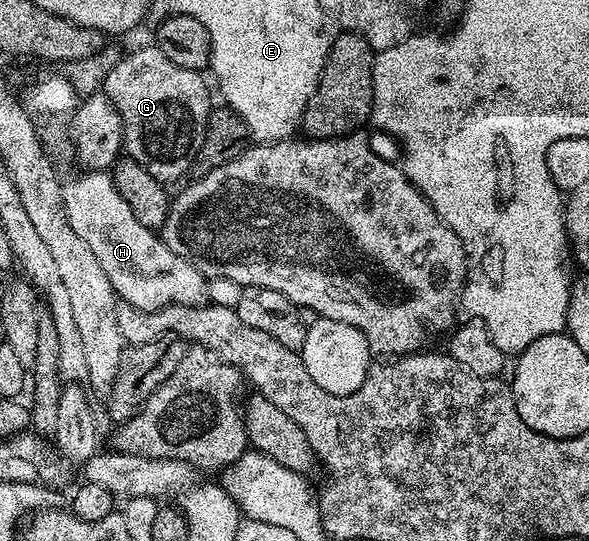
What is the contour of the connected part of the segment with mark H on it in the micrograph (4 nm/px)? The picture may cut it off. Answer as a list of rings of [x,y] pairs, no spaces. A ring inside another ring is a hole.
[[[84,170],[81,173],[81,176],[76,176],[73,180],[63,181],[66,218],[70,218],[74,234],[78,234],[78,238],[82,238],[82,242],[86,242],[86,246],[94,253],[94,258],[98,258],[99,264],[102,265],[103,279],[114,286],[119,299],[131,308],[143,312],[162,310],[171,304],[202,306],[209,303],[209,277],[198,271],[186,258],[174,254],[174,250],[170,250],[170,246],[166,246],[166,242],[153,229],[142,226],[142,222],[134,218],[134,210],[130,210],[126,198],[118,194],[111,175],[107,171]]]

